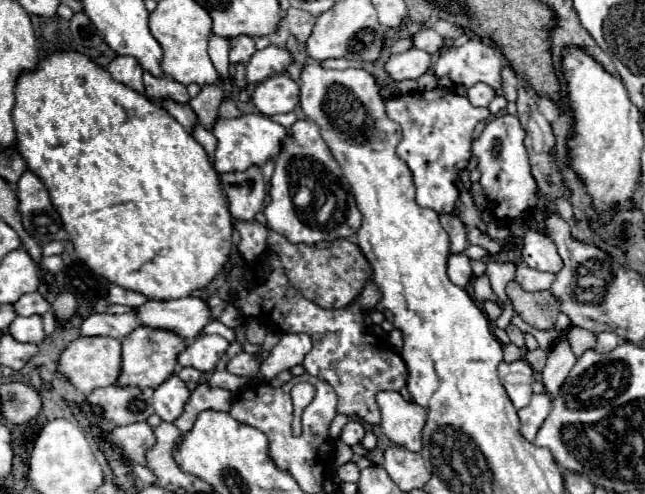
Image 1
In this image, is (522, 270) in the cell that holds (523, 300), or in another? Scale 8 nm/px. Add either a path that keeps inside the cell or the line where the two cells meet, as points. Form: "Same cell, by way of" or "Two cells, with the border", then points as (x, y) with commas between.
Two cells, with the border (517, 283), (519, 283), (519, 285), (523, 289), (525, 289), (525, 291), (535, 292), (550, 290)

